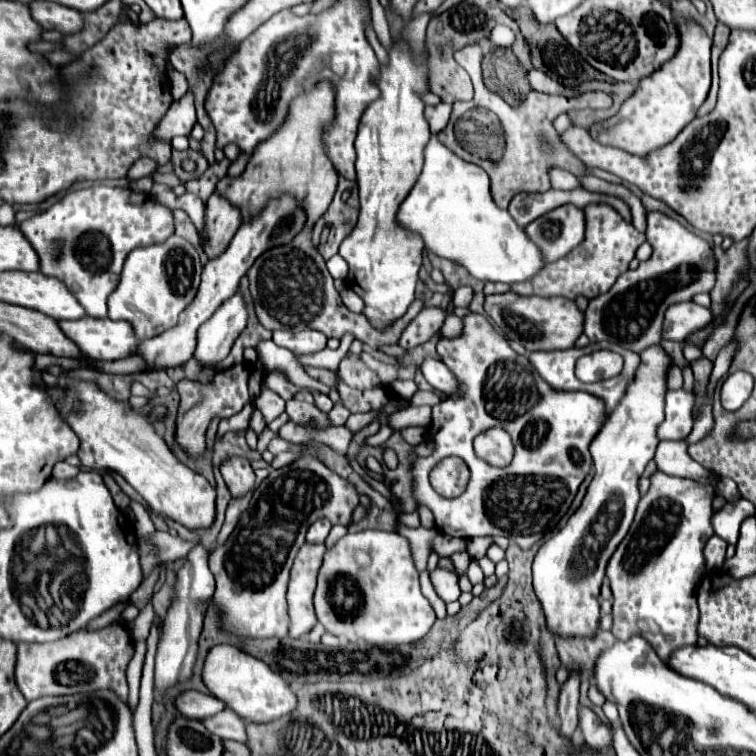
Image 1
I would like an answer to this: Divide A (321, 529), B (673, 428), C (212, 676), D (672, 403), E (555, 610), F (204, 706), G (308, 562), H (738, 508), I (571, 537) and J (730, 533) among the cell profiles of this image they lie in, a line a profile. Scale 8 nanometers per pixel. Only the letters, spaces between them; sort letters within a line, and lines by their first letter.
A
B D
C
E I
F
G
H J

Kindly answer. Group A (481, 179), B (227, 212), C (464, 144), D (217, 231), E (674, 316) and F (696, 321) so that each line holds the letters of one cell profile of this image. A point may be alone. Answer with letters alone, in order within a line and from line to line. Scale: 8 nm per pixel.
A
B D
C
E F

